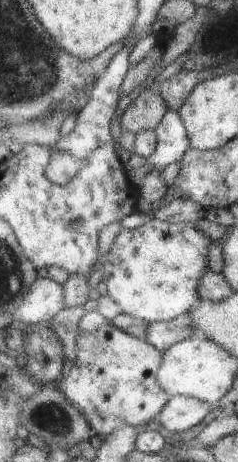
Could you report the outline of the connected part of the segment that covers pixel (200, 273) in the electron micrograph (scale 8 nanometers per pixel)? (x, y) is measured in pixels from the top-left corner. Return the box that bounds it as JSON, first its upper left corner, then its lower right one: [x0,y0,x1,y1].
[104,218,214,323]

